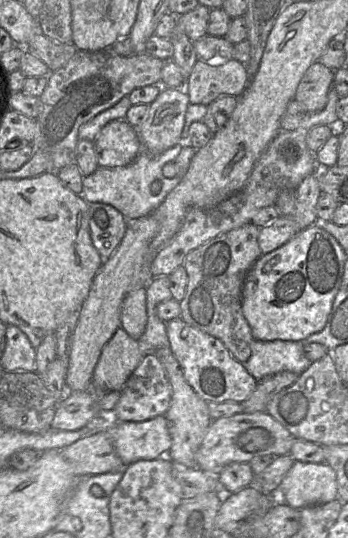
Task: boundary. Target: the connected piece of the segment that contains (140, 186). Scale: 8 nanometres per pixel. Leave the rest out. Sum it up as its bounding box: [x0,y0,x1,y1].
[81,142,198,221]

